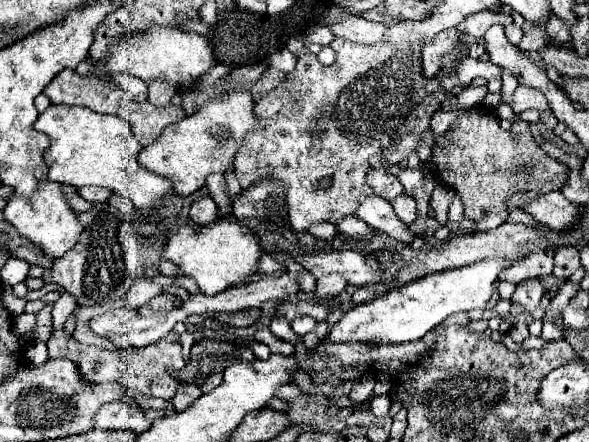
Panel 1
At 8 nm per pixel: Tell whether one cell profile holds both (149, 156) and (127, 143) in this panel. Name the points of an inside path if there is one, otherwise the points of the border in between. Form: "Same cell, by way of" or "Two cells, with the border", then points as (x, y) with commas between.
Two cells, with the border (143, 146), (138, 155), (138, 161), (146, 169), (171, 179), (174, 193)

